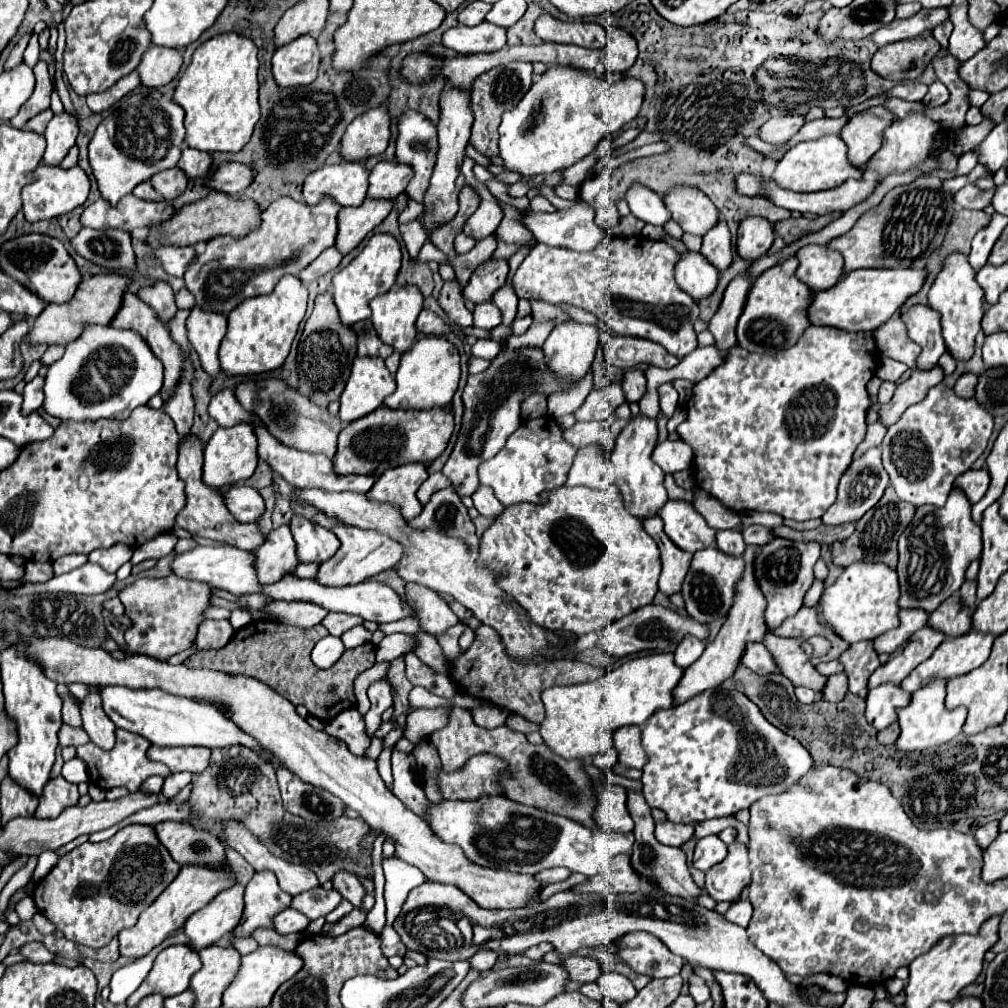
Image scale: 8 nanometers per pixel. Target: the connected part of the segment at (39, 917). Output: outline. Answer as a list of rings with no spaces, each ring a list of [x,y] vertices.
[[[37,912],[33,918],[33,923],[35,924],[36,928],[42,933],[43,935],[52,935],[57,928],[52,924],[42,913]]]

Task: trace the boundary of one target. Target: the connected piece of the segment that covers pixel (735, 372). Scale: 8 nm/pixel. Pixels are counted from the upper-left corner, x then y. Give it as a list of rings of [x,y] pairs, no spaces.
[[[810,326],[802,334],[798,344],[794,344],[790,350],[784,350],[780,354],[754,354],[754,352],[748,352],[740,346],[734,346],[728,352],[724,364],[720,364],[710,376],[706,376],[704,380],[694,384],[692,398],[686,404],[686,420],[676,428],[680,440],[684,440],[692,446],[696,486],[702,492],[706,492],[708,496],[722,502],[724,508],[734,510],[734,512],[746,512],[746,510],[772,512],[772,514],[778,514],[782,518],[790,518],[796,522],[820,518],[834,504],[838,480],[846,472],[846,468],[850,466],[858,444],[866,436],[868,424],[864,418],[866,418],[866,410],[870,406],[866,382],[874,376],[874,358],[876,358],[876,344],[874,344],[872,332],[846,332],[846,330],[838,330],[838,328],[830,328],[830,326],[828,328]]]

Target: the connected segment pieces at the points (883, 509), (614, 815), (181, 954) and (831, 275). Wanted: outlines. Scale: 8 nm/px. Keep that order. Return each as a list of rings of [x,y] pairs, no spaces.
[[[892,486],[886,488],[884,496],[880,498],[878,502],[878,508],[874,506],[874,510],[868,510],[866,516],[862,516],[858,522],[856,522],[856,530],[854,534],[844,540],[844,542],[836,542],[832,544],[832,562],[840,568],[846,568],[854,562],[882,562],[890,568],[896,568],[896,562],[898,562],[898,552],[896,552],[896,544],[898,544],[898,538],[900,534],[908,528],[910,520],[914,518],[914,512],[916,508],[910,506],[908,502],[900,500],[894,492]]]
[[[608,786],[598,794],[594,820],[604,832],[630,832],[634,828],[626,810],[626,790],[622,786]]]
[[[182,944],[166,946],[156,956],[154,966],[146,976],[146,980],[126,1000],[126,1004],[136,1006],[142,998],[150,994],[162,994],[168,998],[184,992],[190,986],[192,974],[196,974],[200,966],[202,962],[198,958],[198,952],[190,950],[190,946],[182,946]]]
[[[804,246],[796,258],[800,260],[796,276],[812,292],[828,290],[842,278],[844,258],[828,246]]]

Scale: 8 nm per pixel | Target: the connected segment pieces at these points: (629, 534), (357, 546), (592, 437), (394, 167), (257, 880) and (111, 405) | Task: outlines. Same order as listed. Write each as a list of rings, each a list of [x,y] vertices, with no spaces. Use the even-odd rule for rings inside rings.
[[[584,486],[558,488],[546,494],[544,504],[518,504],[502,512],[480,538],[480,562],[500,570],[500,588],[506,590],[528,616],[548,630],[568,630],[576,636],[600,632],[610,622],[646,606],[658,592],[660,552],[622,502],[616,488],[592,490]]]
[[[292,506],[292,510],[294,510],[294,514],[300,514],[300,516],[308,518],[310,522],[326,526],[328,530],[338,534],[338,540],[342,542],[338,552],[330,560],[322,562],[320,568],[318,568],[316,580],[322,582],[322,586],[348,586],[348,584],[364,582],[366,578],[372,578],[378,572],[384,572],[384,570],[392,568],[402,558],[402,554],[404,554],[404,546],[400,542],[388,538],[386,534],[378,534],[376,530],[360,530],[360,528],[342,526],[342,524],[334,522],[332,518],[326,518],[324,514],[320,514],[312,506]]]
[[[610,415],[602,422],[576,422],[572,428],[562,432],[562,438],[576,448],[598,444],[600,450],[610,456],[616,446],[616,438],[628,422],[630,418],[621,419],[616,415]]]
[[[378,162],[368,176],[368,198],[396,200],[412,178],[412,168],[398,162]]]
[[[260,870],[248,882],[244,900],[246,908],[234,934],[248,938],[258,926],[270,928],[272,918],[290,906],[292,896],[280,890],[276,876],[270,870]]]
[[[86,326],[82,336],[66,346],[64,356],[54,362],[44,376],[44,404],[42,410],[60,420],[122,420],[128,418],[136,406],[146,404],[160,392],[164,380],[162,362],[152,354],[148,344],[132,330],[116,330],[112,326]]]

